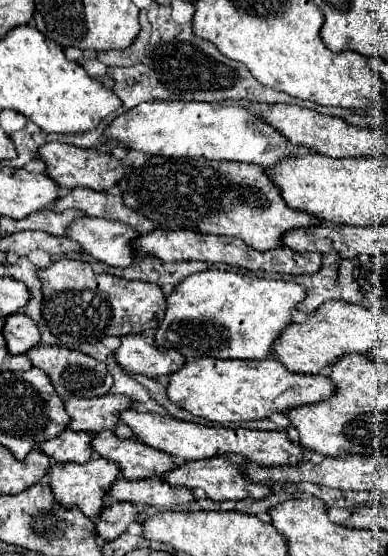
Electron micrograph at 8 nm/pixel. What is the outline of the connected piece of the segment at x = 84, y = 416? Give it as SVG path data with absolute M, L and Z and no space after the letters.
M102 395L94 399L76 399L66 397L64 409L70 415L68 429L100 433L104 429L114 429L118 423L116 413L130 407L130 397L120 395Z

